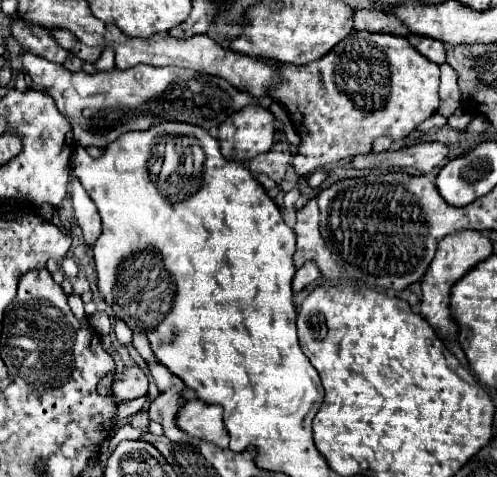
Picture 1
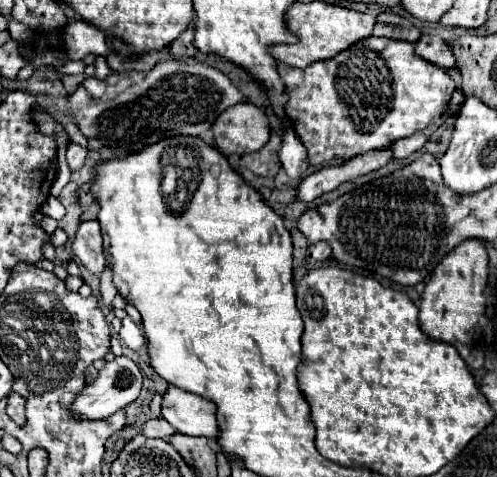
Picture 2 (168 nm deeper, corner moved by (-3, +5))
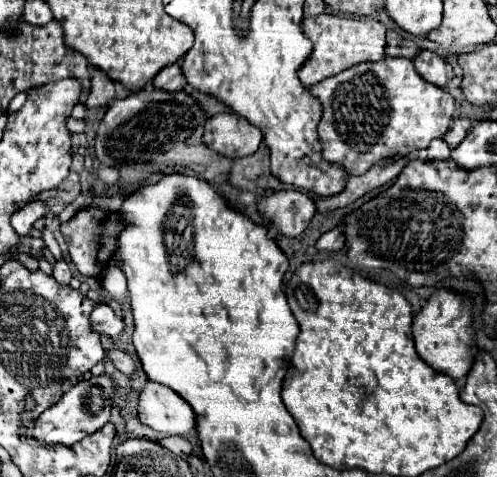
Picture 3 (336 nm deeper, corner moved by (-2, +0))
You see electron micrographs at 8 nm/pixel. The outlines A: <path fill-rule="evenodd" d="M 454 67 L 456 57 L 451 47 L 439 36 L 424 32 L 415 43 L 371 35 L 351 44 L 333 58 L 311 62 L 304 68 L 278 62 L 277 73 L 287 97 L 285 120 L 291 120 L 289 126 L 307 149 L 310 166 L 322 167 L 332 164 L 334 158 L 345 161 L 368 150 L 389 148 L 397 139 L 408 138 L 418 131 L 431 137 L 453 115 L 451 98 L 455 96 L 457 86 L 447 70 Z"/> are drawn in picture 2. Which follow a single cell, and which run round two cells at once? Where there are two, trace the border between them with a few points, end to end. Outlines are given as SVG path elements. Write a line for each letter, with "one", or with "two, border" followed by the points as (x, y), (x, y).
A: two, border (414, 43), (413, 49), (418, 55), (440, 65), (446, 71)

